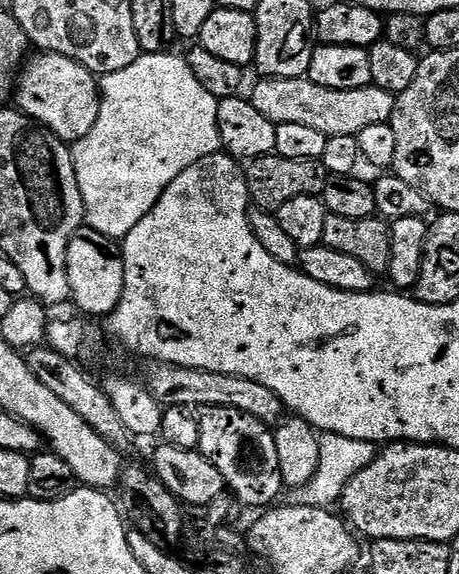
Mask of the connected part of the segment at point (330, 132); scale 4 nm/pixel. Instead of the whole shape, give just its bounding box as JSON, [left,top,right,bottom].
[248,79,396,136]

